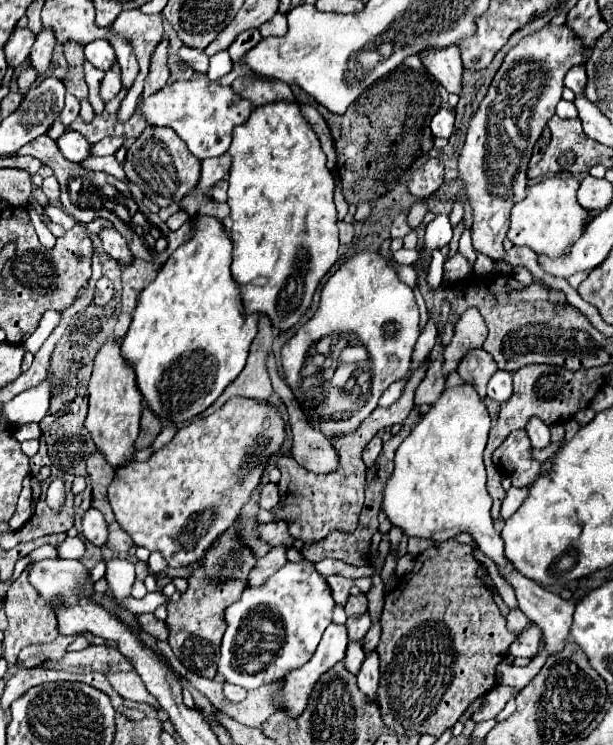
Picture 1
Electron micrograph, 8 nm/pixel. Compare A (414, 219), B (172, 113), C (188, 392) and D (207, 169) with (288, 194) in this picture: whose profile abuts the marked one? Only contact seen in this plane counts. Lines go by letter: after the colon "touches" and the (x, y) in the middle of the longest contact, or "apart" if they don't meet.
A: apart
B: touches (237, 125)
C: touches (237, 281)
D: touches (229, 162)

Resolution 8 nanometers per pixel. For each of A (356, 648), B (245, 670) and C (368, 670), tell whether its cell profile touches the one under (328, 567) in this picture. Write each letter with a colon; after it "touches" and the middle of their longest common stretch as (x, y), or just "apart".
A: apart
B: touches (318, 571)
C: apart

